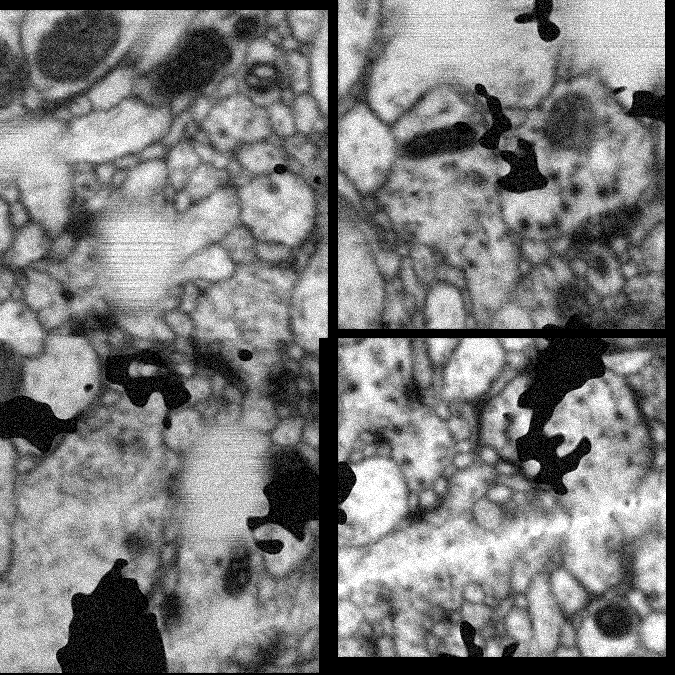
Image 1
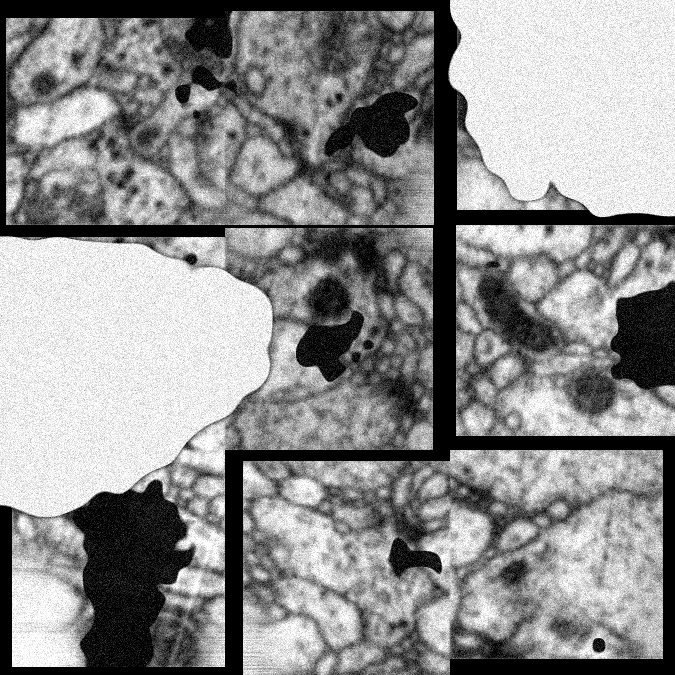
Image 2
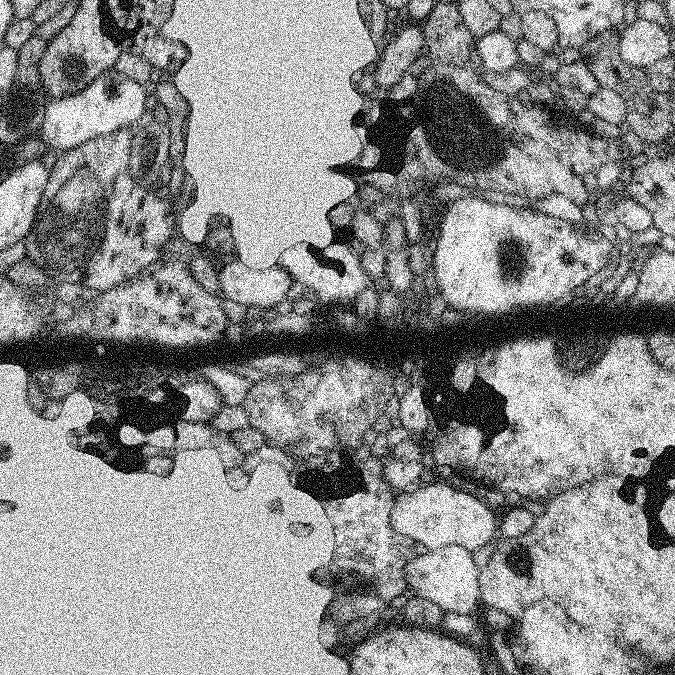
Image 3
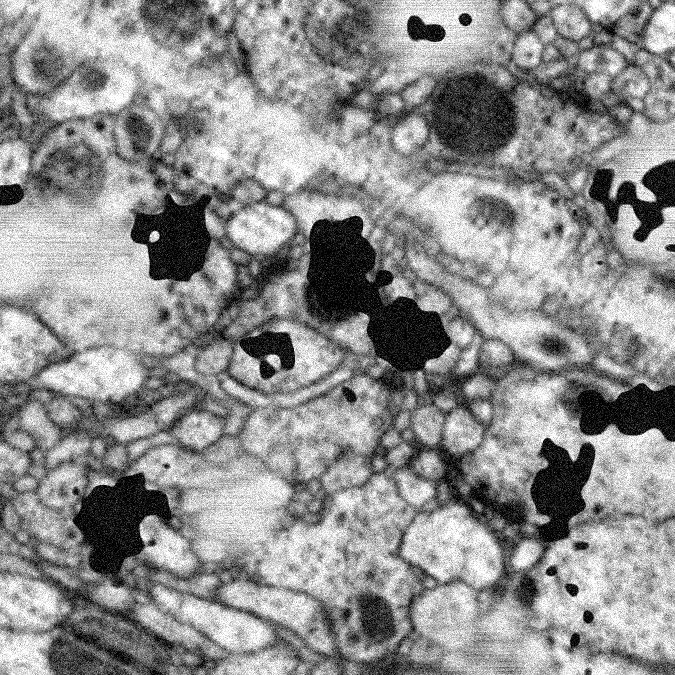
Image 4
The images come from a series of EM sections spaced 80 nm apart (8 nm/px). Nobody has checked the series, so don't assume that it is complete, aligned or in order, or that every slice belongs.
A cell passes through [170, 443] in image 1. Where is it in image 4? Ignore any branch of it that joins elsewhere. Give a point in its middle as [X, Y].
[463, 432]

